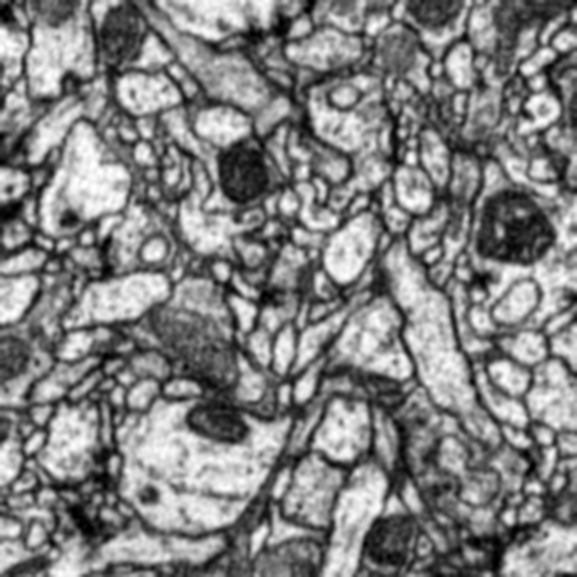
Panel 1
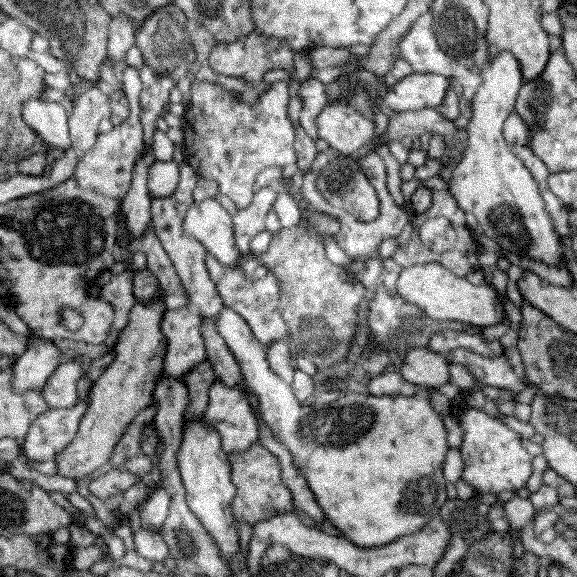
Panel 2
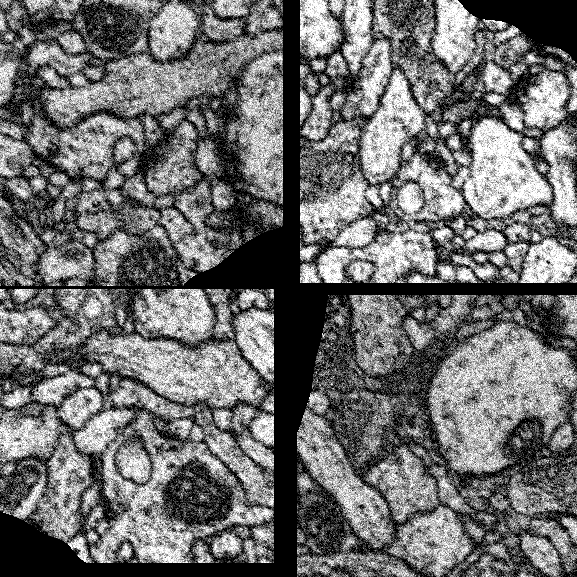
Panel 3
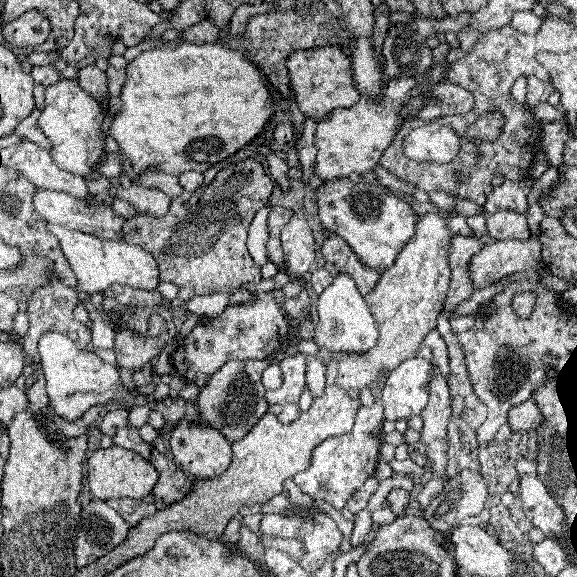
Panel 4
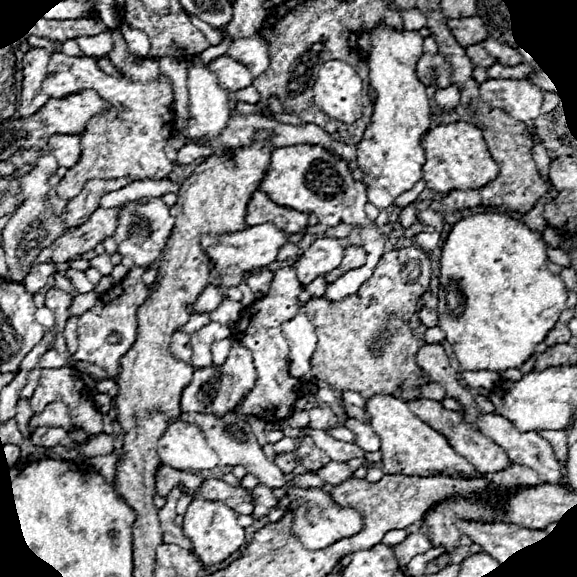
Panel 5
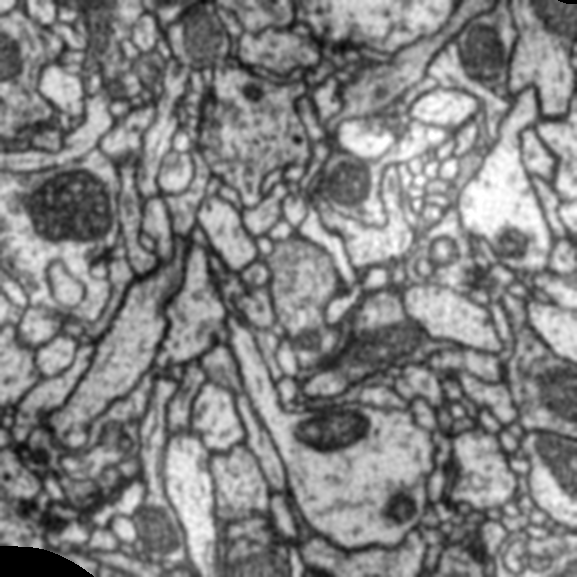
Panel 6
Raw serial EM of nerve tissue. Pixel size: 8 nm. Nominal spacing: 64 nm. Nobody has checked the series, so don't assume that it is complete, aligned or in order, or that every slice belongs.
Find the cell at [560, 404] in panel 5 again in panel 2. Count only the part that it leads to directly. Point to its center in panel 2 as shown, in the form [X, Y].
[494, 462]

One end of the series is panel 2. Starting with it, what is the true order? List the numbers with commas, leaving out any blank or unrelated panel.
2, 6, 1, 3, 4, 5

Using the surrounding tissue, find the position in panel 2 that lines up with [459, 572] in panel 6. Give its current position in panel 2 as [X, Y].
[489, 551]

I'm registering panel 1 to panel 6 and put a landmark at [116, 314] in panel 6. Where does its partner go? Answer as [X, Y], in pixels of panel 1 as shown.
[456, 333]

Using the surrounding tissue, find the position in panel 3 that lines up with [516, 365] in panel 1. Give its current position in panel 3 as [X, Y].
[82, 418]

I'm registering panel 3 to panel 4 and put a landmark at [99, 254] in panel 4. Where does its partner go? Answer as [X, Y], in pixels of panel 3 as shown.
[391, 114]

